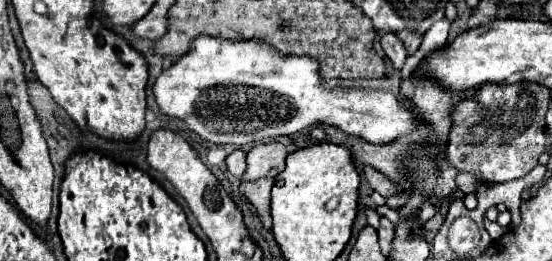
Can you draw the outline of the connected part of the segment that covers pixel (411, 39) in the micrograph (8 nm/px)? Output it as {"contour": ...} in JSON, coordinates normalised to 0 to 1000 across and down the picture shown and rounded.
{"contour":[[[723,115],[719,138],[730,153],[734,184],[748,184],[748,176],[763,176],[766,138],[763,130],[748,130],[748,115]]]}

